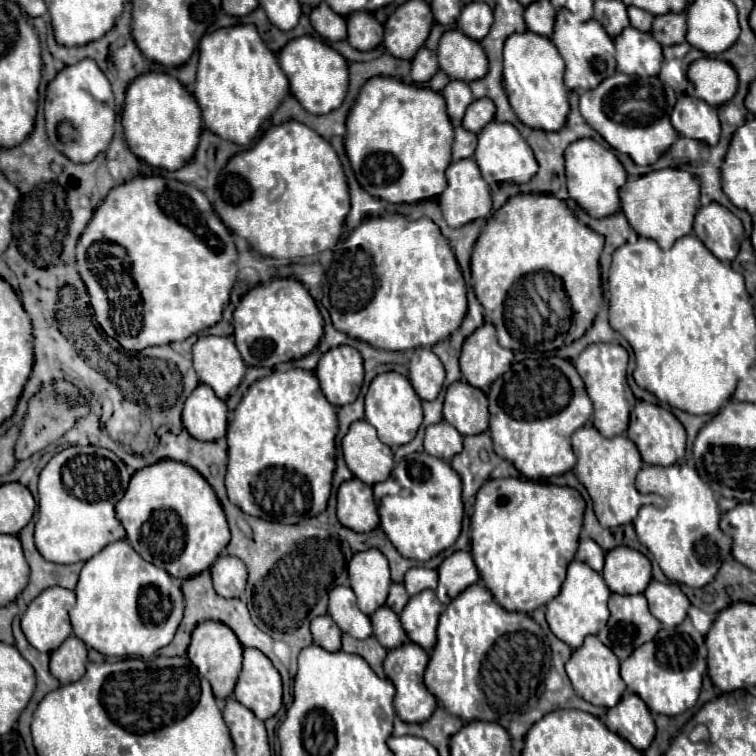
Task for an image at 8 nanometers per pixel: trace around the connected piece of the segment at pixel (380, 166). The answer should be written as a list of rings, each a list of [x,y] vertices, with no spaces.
[[[377,75],[361,87],[349,115],[347,115],[347,133],[345,133],[345,151],[351,161],[353,173],[359,185],[373,197],[387,203],[417,203],[429,197],[439,195],[445,187],[445,169],[451,161],[453,145],[453,125],[445,111],[445,99],[441,93],[403,83],[399,79],[389,79],[389,75]]]

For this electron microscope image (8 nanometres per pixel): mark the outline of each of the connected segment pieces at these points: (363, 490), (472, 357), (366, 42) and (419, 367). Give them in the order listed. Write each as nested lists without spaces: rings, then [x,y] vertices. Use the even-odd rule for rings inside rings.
[[[359,479],[343,481],[337,489],[337,519],[341,525],[365,533],[379,525],[373,491]]]
[[[487,321],[465,339],[459,365],[469,385],[487,391],[499,375],[511,367],[513,351],[499,345],[495,327]]]
[[[355,11],[347,17],[347,41],[359,51],[377,47],[383,39],[383,25],[369,11]]]
[[[417,347],[411,351],[409,381],[421,399],[435,399],[445,379],[445,367],[441,359],[429,347]]]

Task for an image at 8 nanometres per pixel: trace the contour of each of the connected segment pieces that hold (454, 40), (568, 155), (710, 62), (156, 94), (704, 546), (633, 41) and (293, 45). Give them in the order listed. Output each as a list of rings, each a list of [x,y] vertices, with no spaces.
[[[459,29],[445,31],[439,39],[437,57],[441,71],[445,71],[451,79],[461,79],[465,83],[481,79],[487,71],[487,59],[481,43],[469,39]]]
[[[577,139],[565,151],[565,175],[571,199],[579,203],[591,217],[607,217],[619,209],[619,187],[627,181],[627,173],[615,153],[593,139]]]
[[[701,57],[689,65],[687,71],[689,85],[687,93],[705,99],[705,103],[719,107],[727,103],[737,91],[737,73],[735,69],[721,59]]]
[[[147,73],[133,79],[125,93],[121,121],[129,149],[145,163],[169,171],[183,167],[193,157],[203,129],[197,101],[175,77],[167,73]]]
[[[645,463],[641,467],[641,471],[637,473],[637,491],[659,493],[667,501],[665,507],[655,507],[655,505],[641,507],[637,519],[633,521],[639,541],[653,553],[655,561],[659,563],[659,567],[663,569],[667,579],[675,581],[675,583],[689,585],[689,587],[703,587],[709,581],[713,581],[721,563],[731,555],[731,539],[719,529],[719,507],[717,507],[711,487],[687,463],[675,463],[669,467]]]
[[[627,27],[615,39],[615,59],[617,69],[629,75],[651,77],[661,69],[663,53],[661,45],[653,39],[651,33],[637,31],[635,27]]]
[[[311,35],[291,39],[279,51],[279,65],[291,83],[291,93],[309,113],[323,115],[337,109],[343,103],[347,93],[347,81],[349,81],[347,61],[339,51],[329,47],[325,41]]]

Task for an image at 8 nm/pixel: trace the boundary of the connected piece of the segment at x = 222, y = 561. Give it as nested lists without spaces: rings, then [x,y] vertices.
[[[223,553],[209,571],[213,577],[213,587],[221,597],[241,597],[247,585],[247,567],[241,559]]]

